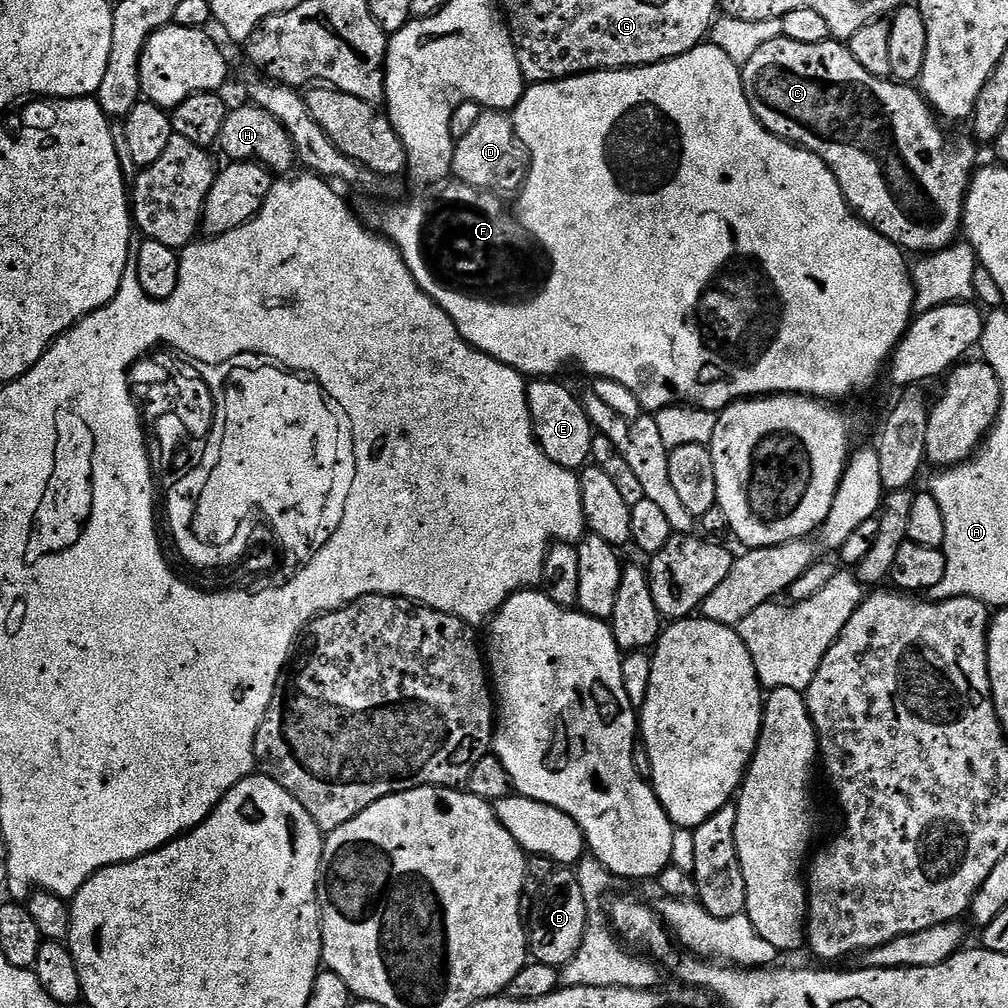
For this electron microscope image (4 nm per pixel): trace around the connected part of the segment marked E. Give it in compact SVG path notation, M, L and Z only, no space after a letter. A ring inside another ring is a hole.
M536 378L528 384L530 422L540 449L558 466L580 470L591 461L594 429L587 407L556 378Z

